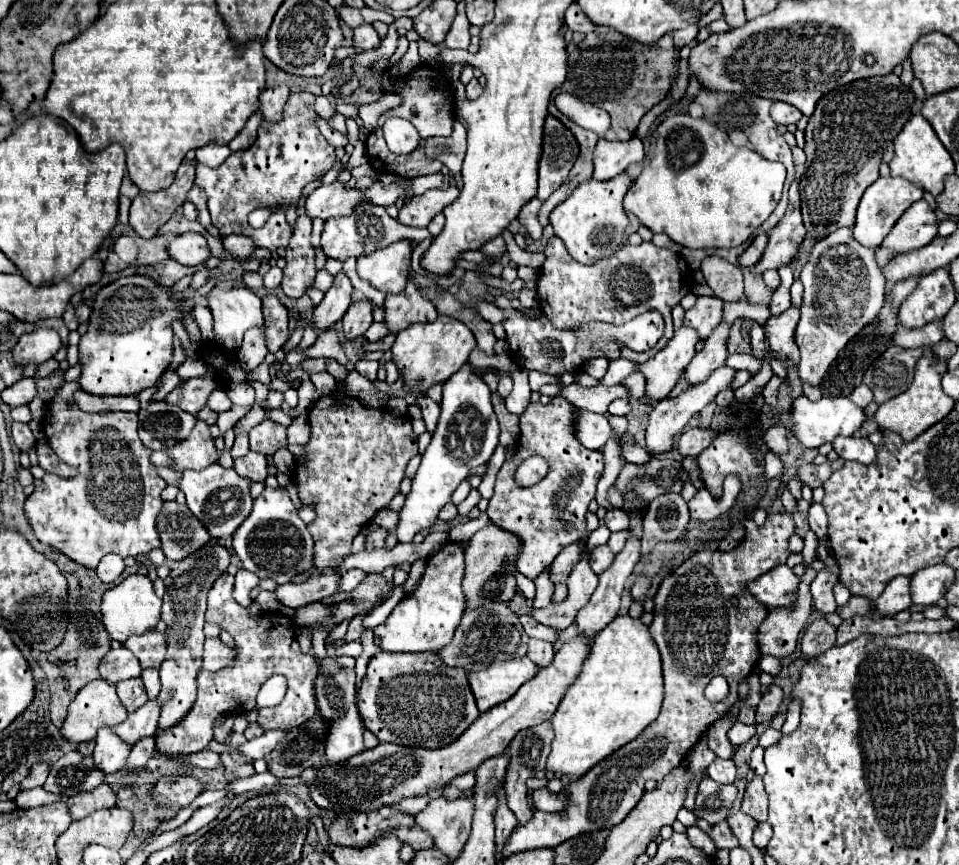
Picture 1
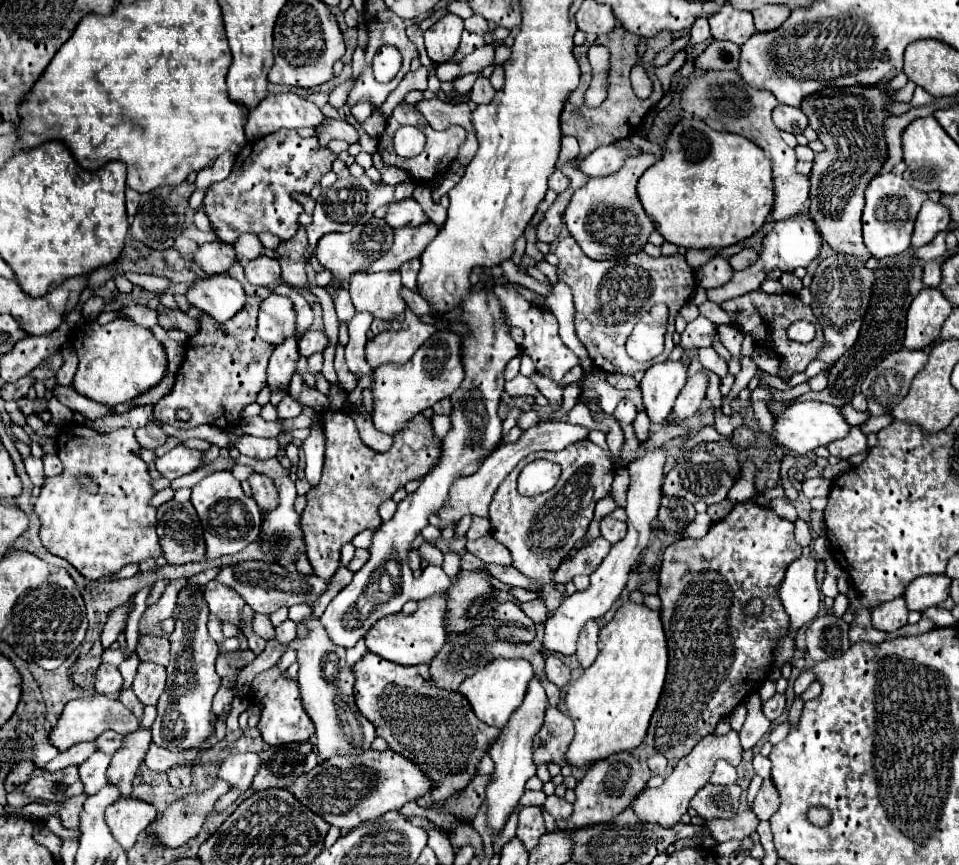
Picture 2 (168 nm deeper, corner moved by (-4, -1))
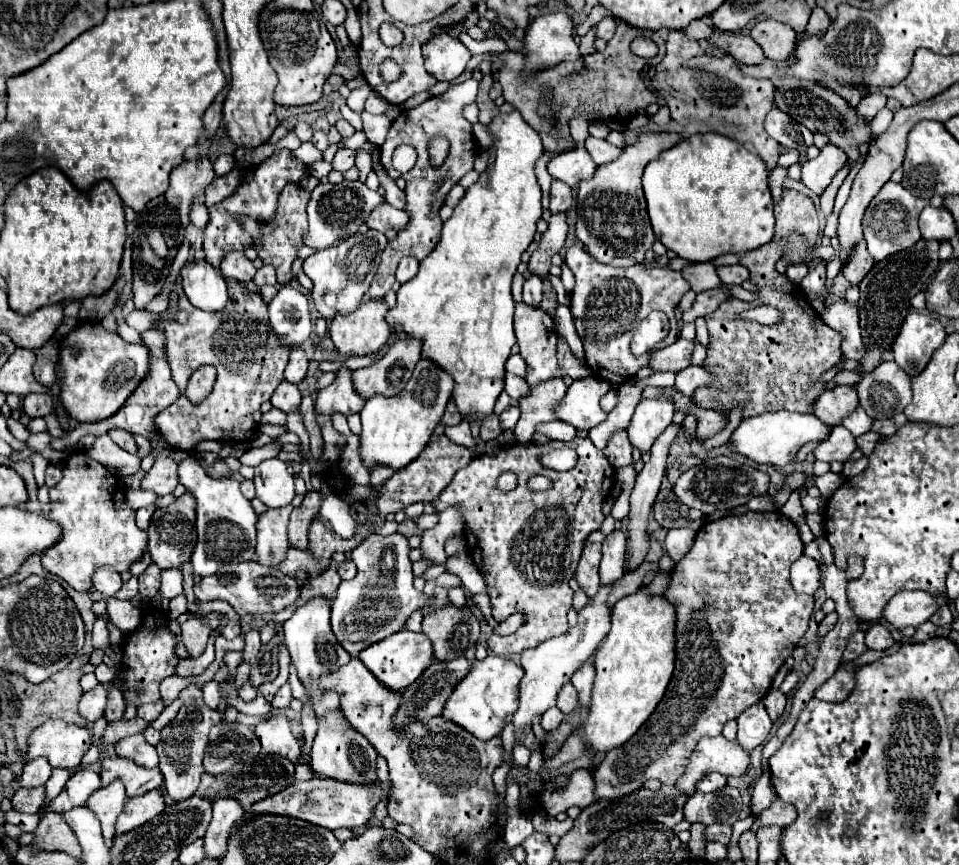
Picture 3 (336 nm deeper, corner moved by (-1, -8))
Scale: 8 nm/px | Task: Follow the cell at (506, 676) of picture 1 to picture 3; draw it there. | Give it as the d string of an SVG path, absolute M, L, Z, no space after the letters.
M475 646L465 652L466 658L471 662L469 675L457 683L453 689L453 695L445 703L443 719L449 723L457 723L477 739L491 739L503 731L507 721L513 717L513 711L517 711L517 699L519 699L519 681L523 677L523 669L511 661L509 657L501 655L487 655L483 661L475 658Z

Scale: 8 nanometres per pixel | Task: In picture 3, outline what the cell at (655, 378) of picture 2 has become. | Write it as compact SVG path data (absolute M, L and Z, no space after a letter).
M667 397L641 399L627 427L631 445L641 453L649 453L649 447L653 447L661 431L669 427L673 413L673 403Z

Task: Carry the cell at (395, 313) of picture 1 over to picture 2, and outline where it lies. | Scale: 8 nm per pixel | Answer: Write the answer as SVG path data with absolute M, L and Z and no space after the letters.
M406 308L398 330L384 330L366 344L366 360L372 370L384 362L404 364L434 332L436 326L422 322L410 308Z

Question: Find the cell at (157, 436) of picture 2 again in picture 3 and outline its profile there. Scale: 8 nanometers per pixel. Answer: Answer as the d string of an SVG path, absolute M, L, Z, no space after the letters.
M113 429L113 431L109 431L109 437L111 437L111 439L113 439L121 449L125 449L125 451L129 451L129 453L137 453L135 439L133 439L133 435L131 435L129 431Z

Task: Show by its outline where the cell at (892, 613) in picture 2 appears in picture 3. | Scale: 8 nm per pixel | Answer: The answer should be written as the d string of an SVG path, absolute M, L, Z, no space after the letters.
M873 623L873 625L869 627L869 631L865 633L865 645L867 645L869 649L885 651L885 649L889 649L893 643L895 643L895 639L891 637L889 629L887 629L883 623Z

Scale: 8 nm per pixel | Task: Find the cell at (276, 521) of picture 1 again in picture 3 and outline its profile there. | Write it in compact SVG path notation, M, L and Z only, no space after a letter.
M267 459L255 467L257 499L265 505L289 505L295 497L293 475L281 459Z

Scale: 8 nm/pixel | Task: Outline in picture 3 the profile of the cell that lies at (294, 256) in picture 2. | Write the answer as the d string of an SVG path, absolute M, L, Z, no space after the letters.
M287 183L279 195L279 207L275 211L275 219L269 223L261 223L261 235L253 239L253 247L257 249L259 257L265 265L273 265L277 269L277 281L279 285L285 285L291 281L291 265L297 259L299 249L303 247L305 227L307 227L307 203L311 199L311 193L299 185L299 183Z

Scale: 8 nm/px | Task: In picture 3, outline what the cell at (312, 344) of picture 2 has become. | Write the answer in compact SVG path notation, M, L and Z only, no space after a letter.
M293 347L289 363L285 367L285 381L299 385L305 379L305 375L307 375L307 367L309 367L309 359L307 359L305 351Z

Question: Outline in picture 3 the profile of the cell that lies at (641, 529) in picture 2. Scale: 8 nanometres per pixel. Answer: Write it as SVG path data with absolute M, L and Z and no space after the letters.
M611 585L599 589L597 597L591 599L587 603L587 607L583 607L583 611L579 613L579 625L575 629L571 629L567 635L549 639L535 649L525 649L521 653L521 667L525 669L525 675L523 675L521 685L519 685L519 709L513 715L515 737L519 743L521 743L519 735L521 735L523 727L531 725L535 715L545 713L549 707L555 707L557 691L561 691L561 687L571 681L573 671L577 671L577 667L581 667L581 663L589 661L589 657L595 653L599 643L607 635L607 631L611 627L611 613L609 613L609 607L605 603L609 591L611 591Z

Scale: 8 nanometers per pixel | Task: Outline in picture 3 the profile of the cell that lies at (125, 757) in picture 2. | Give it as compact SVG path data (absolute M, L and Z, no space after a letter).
M113 781L111 785L97 789L85 803L85 807L89 807L97 815L97 819L101 823L101 835L105 835L107 843L111 843L115 837L115 821L123 809L125 801L127 801L127 797L125 797L123 783Z

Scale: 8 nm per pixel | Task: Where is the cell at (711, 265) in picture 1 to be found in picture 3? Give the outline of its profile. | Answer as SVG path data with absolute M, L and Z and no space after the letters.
M689 263L683 267L681 273L685 275L685 279L689 281L689 285L695 293L721 287L721 281L717 277L713 263Z

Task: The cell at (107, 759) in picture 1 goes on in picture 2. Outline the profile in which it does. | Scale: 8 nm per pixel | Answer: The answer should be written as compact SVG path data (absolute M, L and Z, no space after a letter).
M90 756L80 764L80 778L84 780L84 792L96 794L102 786L108 784L108 764L110 756Z

